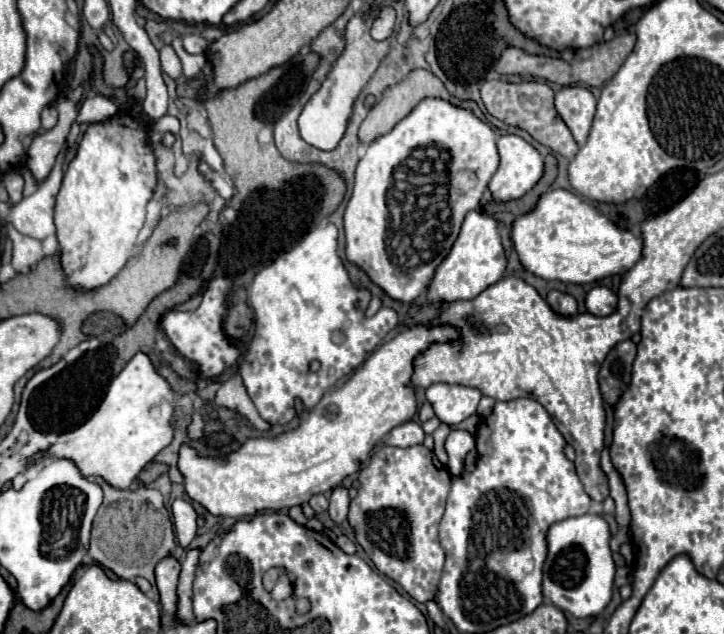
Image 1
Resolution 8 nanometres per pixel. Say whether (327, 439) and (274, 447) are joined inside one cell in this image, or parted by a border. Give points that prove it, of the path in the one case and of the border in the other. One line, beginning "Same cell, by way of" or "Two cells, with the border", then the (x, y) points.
Same cell, by way of (303, 444)

